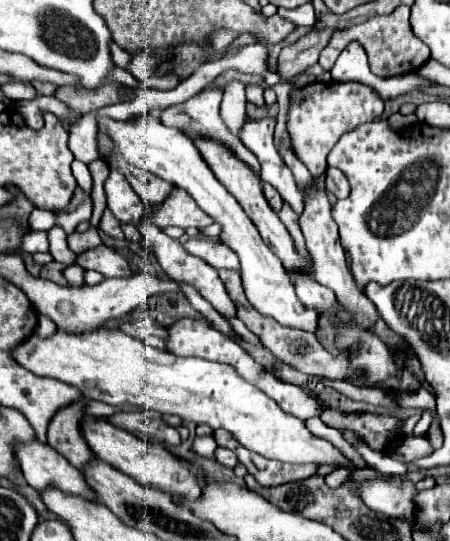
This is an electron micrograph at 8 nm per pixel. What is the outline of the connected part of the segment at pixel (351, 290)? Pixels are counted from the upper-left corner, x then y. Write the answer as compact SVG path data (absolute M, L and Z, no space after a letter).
M280 143L280 157L290 167L290 171L294 175L294 181L298 183L298 189L302 191L302 197L304 197L304 211L300 215L300 227L302 227L302 233L304 233L304 239L306 239L306 247L308 247L312 263L314 263L312 269L314 269L316 281L322 283L324 287L330 287L336 293L338 301L344 305L346 311L350 311L354 315L354 321L358 325L370 329L374 325L376 317L378 317L378 311L376 311L374 303L358 289L358 285L354 283L354 277L348 271L346 255L344 255L344 249L342 249L342 243L340 243L340 235L338 235L338 225L332 219L332 205L328 201L326 189L312 189L314 175L294 155L294 147L290 143Z

